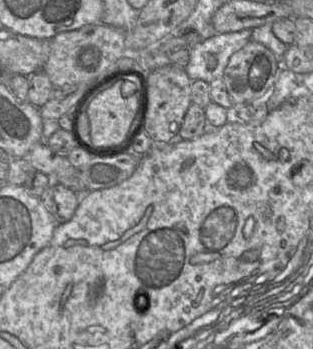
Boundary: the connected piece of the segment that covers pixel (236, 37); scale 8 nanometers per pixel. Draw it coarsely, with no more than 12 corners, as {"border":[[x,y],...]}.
{"border":[[252,29],[217,34],[189,50],[190,80],[222,79]]}

